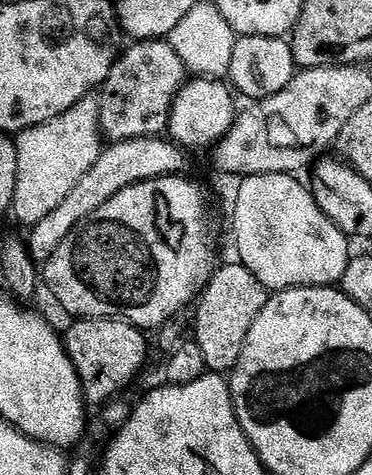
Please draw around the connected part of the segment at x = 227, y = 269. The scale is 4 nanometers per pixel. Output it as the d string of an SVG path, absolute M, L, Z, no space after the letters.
M240 263L222 264L213 272L209 286L196 302L197 334L195 340L207 359L207 370L213 375L229 375L237 368L243 355L243 347L247 343L247 335L251 335L251 327L255 319L259 319L259 311L267 307L271 293L247 271Z

